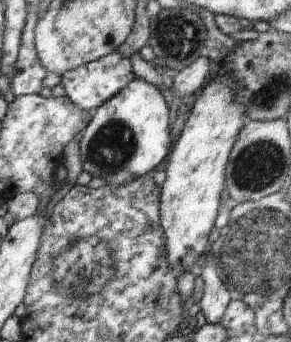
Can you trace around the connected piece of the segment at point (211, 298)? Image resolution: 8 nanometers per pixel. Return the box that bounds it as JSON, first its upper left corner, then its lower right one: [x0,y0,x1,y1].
[195,249,231,325]

